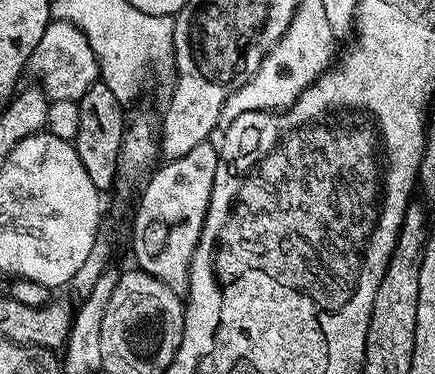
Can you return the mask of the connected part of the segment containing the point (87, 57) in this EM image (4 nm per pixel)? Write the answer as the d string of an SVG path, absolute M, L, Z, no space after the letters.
M52 20L41 35L37 48L27 65L31 74L35 73L38 85L51 102L76 101L94 82L100 81L99 61L89 48L89 40L72 22Z

